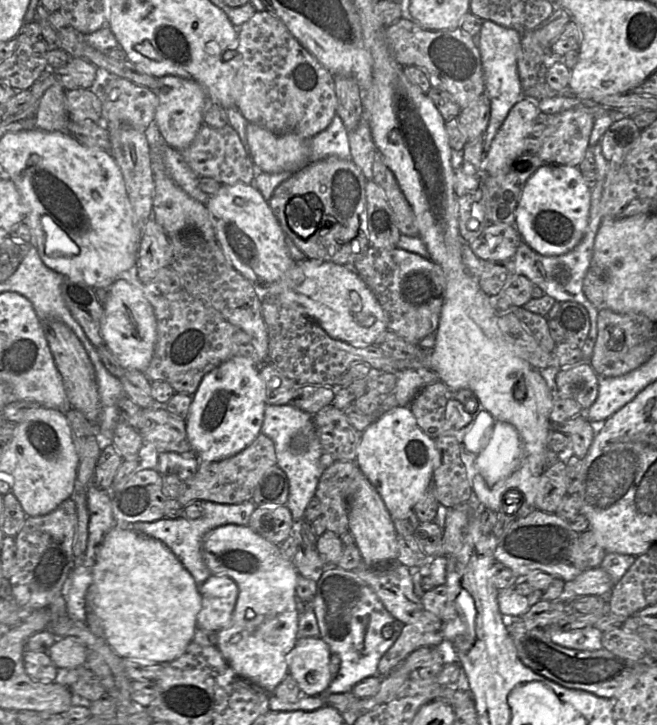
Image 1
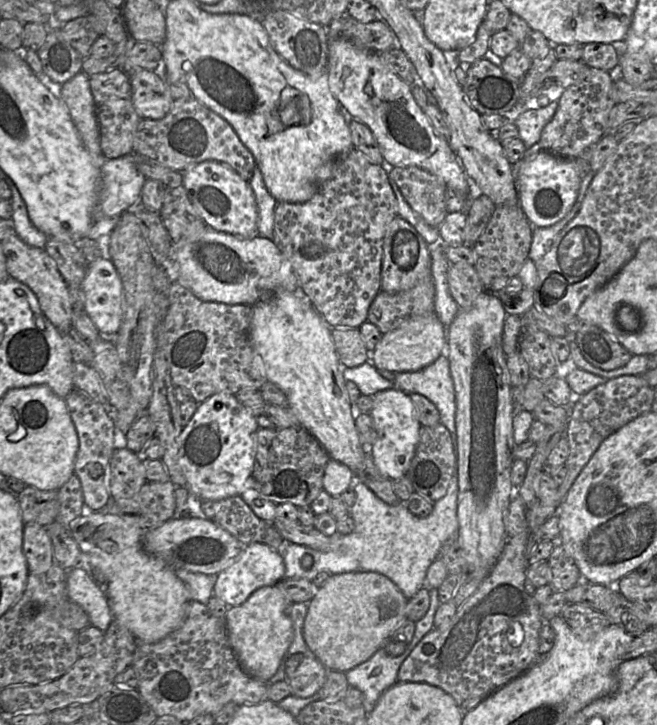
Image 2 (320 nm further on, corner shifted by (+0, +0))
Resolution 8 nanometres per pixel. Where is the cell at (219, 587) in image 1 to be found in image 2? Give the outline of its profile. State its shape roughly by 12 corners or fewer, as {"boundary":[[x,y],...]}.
{"boundary":[[244,545],[215,577],[213,596],[228,607],[285,578],[280,552]]}

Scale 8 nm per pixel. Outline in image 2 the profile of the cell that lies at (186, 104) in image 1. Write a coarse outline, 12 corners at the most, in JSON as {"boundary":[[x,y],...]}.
{"boundary":[[152,70],[129,74],[141,119],[170,111],[169,87]]}

